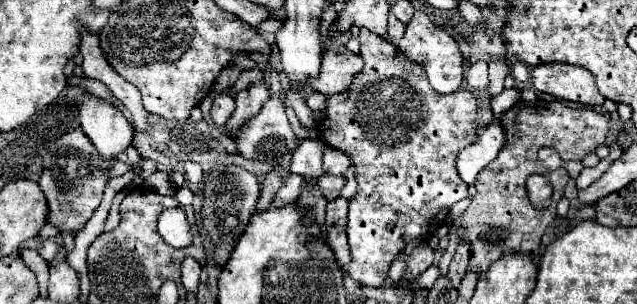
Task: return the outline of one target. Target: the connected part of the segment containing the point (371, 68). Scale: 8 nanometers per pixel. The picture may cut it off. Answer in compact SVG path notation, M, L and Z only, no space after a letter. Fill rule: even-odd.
M360 30L360 56L364 58L364 68L360 74L356 74L356 78L352 80L352 86L340 94L332 94L326 98L326 108L324 108L324 116L318 120L318 136L326 146L332 146L344 154L348 154L354 162L354 174L356 174L356 182L358 182L358 192L350 198L350 212L348 212L348 242L350 242L350 252L352 252L352 262L346 266L346 272L358 280L364 286L382 286L388 278L388 268L392 264L392 260L402 252L402 248L414 240L428 240L448 218L450 206L462 198L468 198L468 184L458 176L456 172L456 156L460 150L464 150L466 146L474 144L476 138L476 128L478 128L478 118L476 118L476 98L470 90L460 88L456 92L452 92L450 96L442 96L438 94L430 84L428 78L424 74L424 70L420 70L420 64L412 62L410 58L406 58L392 42L384 40L378 34L372 34L370 30Z

